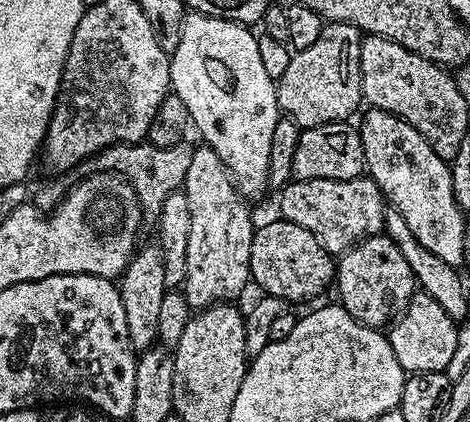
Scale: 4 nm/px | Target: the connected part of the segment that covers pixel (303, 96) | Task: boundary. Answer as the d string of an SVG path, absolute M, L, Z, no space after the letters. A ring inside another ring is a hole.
M327 21L316 44L303 50L294 50L284 76L276 79L279 111L302 130L353 119L353 114L359 113L358 105L361 107L364 102L360 84L363 37L363 31L352 24Z

